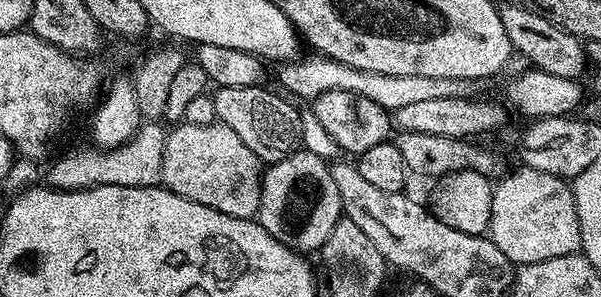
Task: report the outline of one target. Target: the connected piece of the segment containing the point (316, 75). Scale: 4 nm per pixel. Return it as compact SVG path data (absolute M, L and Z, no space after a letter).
M320 55L302 56L300 59L289 59L278 71L281 80L280 88L294 98L312 102L327 92L355 93L359 97L366 97L386 111L399 107L407 107L410 103L419 103L426 99L451 99L452 97L471 97L477 89L478 82L471 77L436 77L435 75L379 75L375 71L359 71L350 65L333 61L329 57Z

